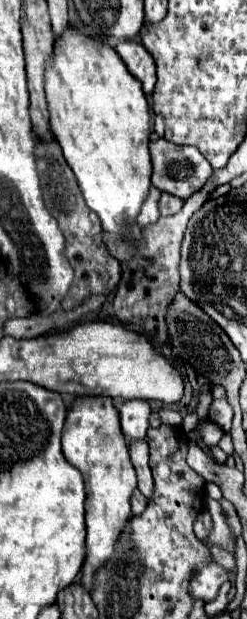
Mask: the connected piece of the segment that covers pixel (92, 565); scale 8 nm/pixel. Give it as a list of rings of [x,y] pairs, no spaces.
[[[77,397],[67,411],[65,427],[61,433],[61,447],[65,459],[75,465],[85,477],[85,523],[87,523],[87,559],[83,565],[81,583],[89,591],[93,573],[115,551],[125,519],[131,515],[131,493],[137,487],[135,469],[129,457],[127,439],[121,433],[119,411],[111,397]]]

